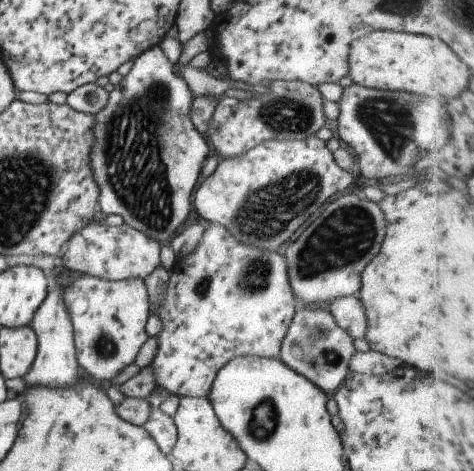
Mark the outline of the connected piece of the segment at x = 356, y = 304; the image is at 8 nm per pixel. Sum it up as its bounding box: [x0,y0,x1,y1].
[327,295,367,339]

